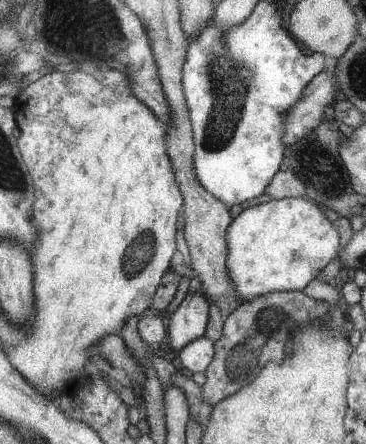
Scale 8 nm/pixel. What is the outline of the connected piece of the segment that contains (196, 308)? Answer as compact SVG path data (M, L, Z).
M187 292L170 313L167 323L169 345L176 353L193 338L203 336L207 323L207 299L199 293Z

